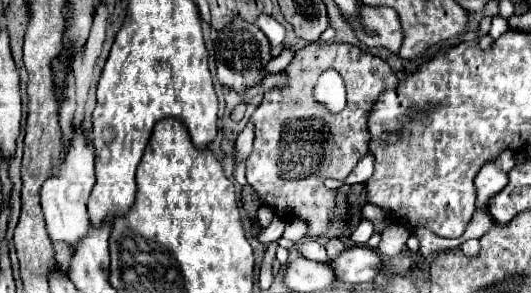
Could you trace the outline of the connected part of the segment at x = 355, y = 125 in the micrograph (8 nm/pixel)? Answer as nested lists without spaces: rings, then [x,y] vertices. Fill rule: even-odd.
[[[321,40],[311,42],[305,48],[297,50],[295,60],[287,68],[287,74],[289,74],[287,86],[283,90],[277,90],[277,88],[269,90],[263,102],[259,104],[259,108],[249,118],[249,122],[253,122],[255,126],[255,146],[251,156],[245,162],[245,168],[247,168],[245,174],[247,174],[247,182],[261,196],[267,208],[271,208],[279,218],[303,220],[307,224],[307,236],[321,238],[333,224],[335,202],[337,202],[337,190],[329,190],[323,184],[323,180],[325,178],[345,180],[353,172],[357,162],[369,152],[371,134],[367,130],[367,120],[369,120],[369,112],[375,106],[373,102],[377,102],[381,92],[397,88],[399,80],[395,72],[389,68],[389,64],[383,62],[379,56],[367,54],[353,44],[345,44],[345,42],[325,44]],[[329,68],[337,70],[347,84],[347,106],[337,114],[329,112],[323,104],[319,104],[313,98],[313,88],[317,84],[319,74]]]

